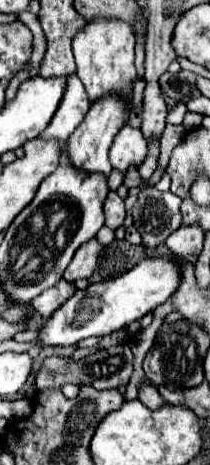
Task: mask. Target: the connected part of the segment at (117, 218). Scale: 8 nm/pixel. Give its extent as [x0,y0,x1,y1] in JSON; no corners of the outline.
[103,192,125,230]

